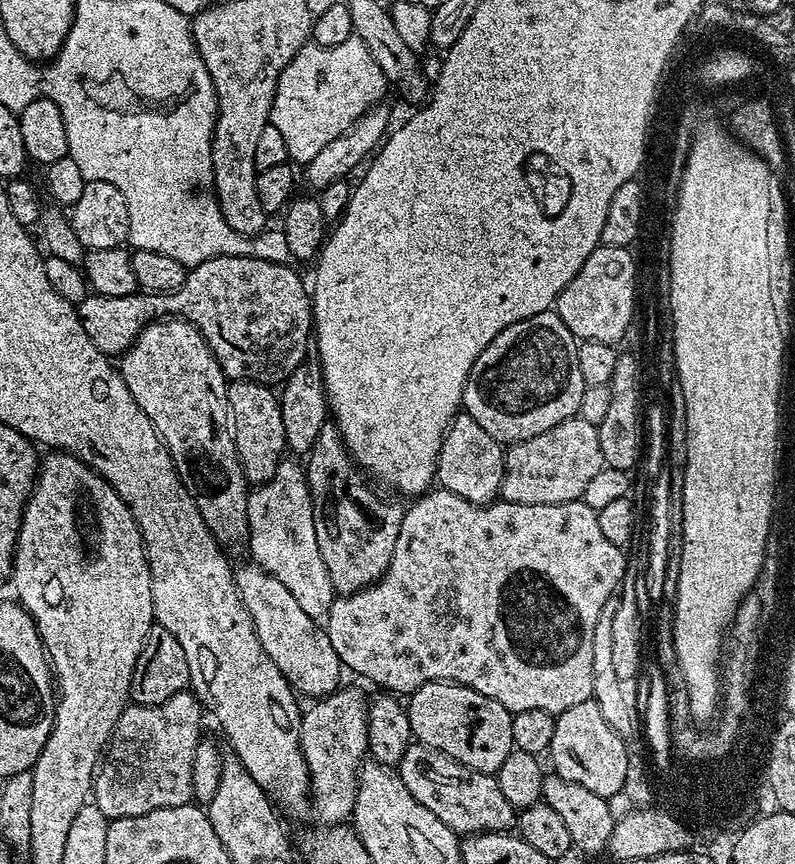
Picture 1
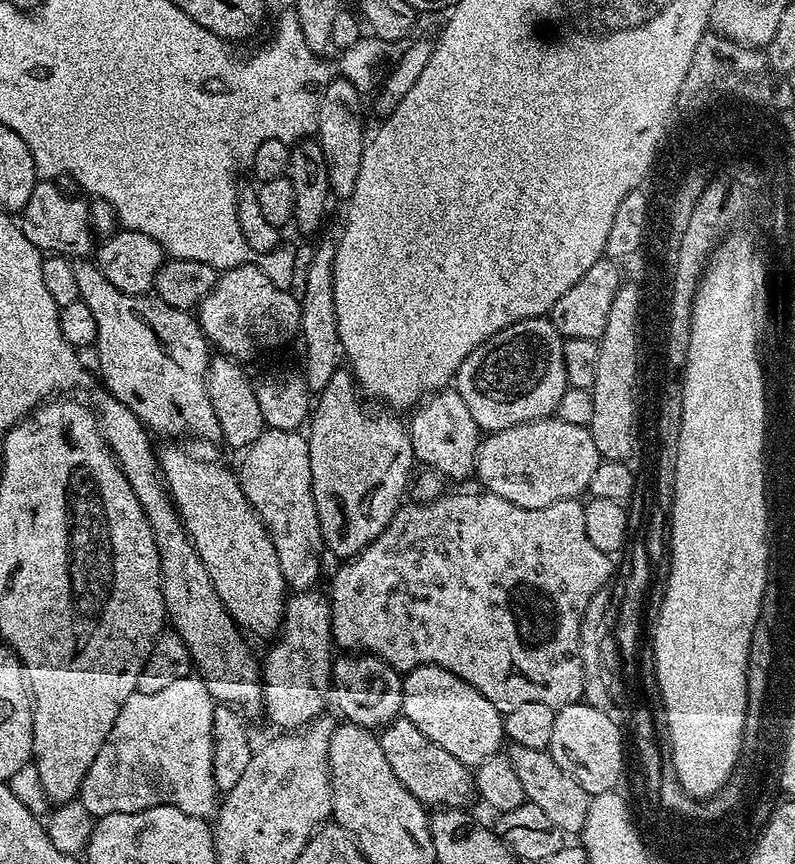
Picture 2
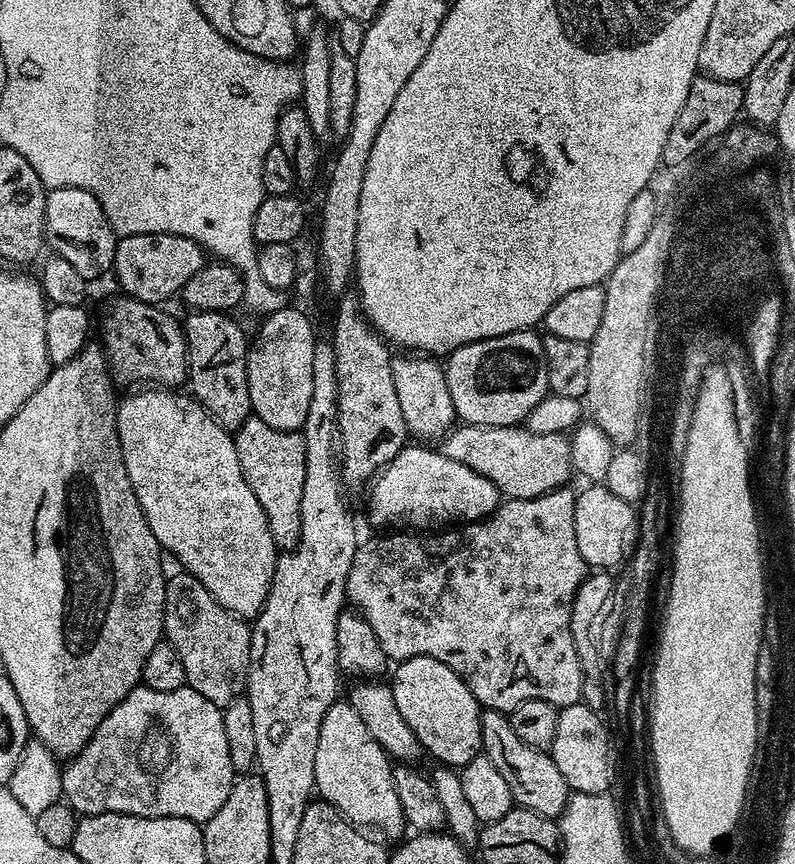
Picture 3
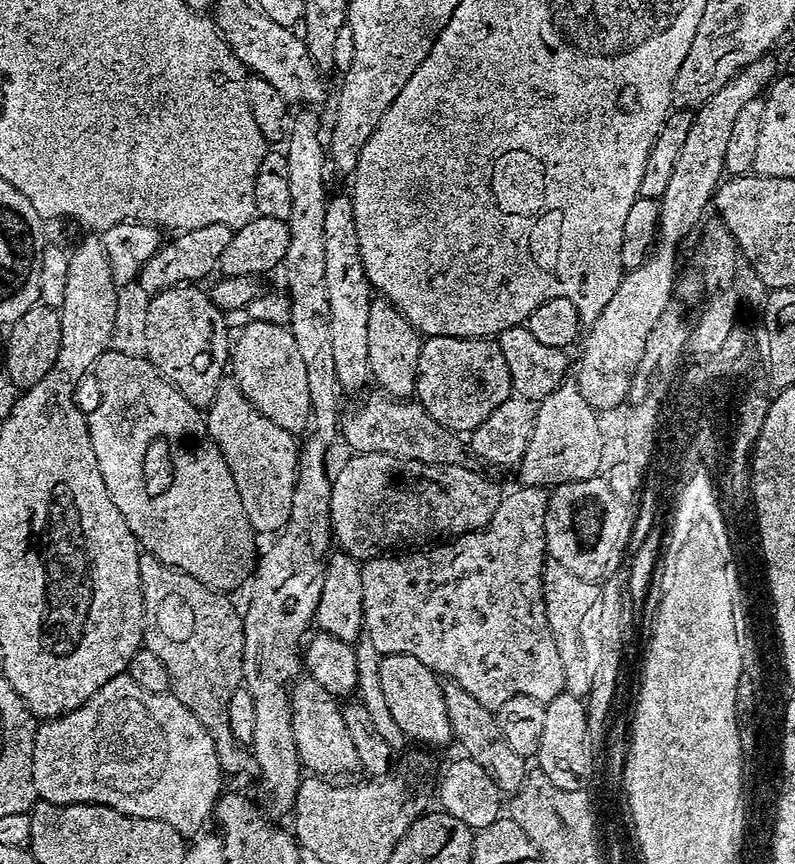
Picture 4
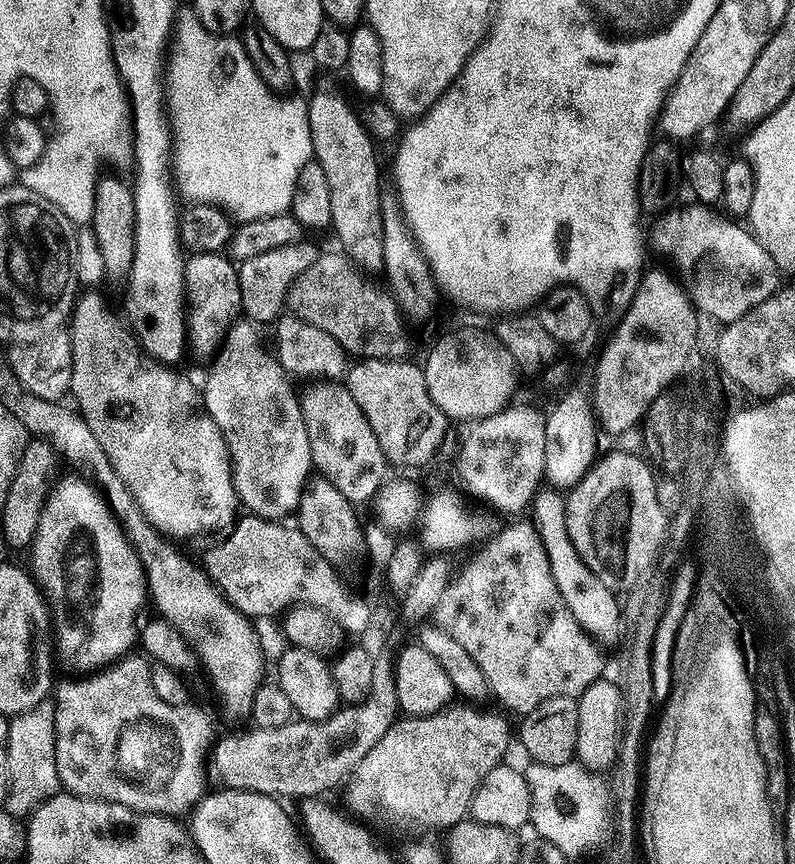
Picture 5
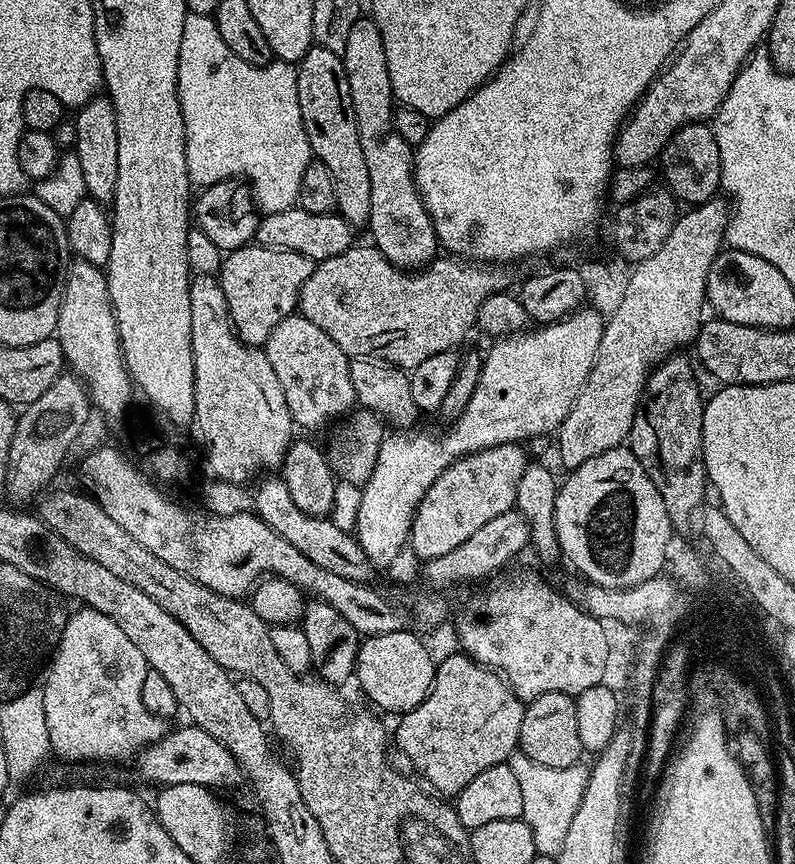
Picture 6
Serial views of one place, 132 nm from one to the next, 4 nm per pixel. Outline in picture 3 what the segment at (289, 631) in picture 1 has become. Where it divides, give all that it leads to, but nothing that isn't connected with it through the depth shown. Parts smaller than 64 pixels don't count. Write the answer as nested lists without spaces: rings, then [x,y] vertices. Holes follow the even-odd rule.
[[[176,390],[144,391],[148,392],[140,392],[137,396],[130,397],[129,400],[121,399],[116,409],[116,429],[122,446],[122,458],[126,466],[126,474],[134,486],[134,494],[142,506],[142,514],[146,514],[146,522],[152,533],[156,535],[156,541],[159,542],[161,549],[165,553],[173,552],[176,555],[177,562],[186,568],[184,570],[186,570],[187,575],[193,576],[233,616],[255,618],[260,615],[266,598],[272,590],[272,579],[276,574],[278,549],[276,539],[272,536],[272,531],[268,525],[266,514],[262,510],[258,498],[254,498],[254,490],[250,490],[250,486],[242,474],[235,439],[225,428],[218,426],[218,422],[214,422],[214,418],[210,418],[207,410],[191,395],[179,396],[179,391]]]

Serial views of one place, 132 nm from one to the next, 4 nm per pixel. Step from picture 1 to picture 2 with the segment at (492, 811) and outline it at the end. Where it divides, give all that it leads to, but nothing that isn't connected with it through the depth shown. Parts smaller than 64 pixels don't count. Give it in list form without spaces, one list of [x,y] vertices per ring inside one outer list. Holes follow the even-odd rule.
[[[397,718],[387,724],[379,733],[382,754],[386,754],[386,762],[390,762],[390,770],[398,774],[398,782],[414,794],[425,806],[441,808],[464,808],[476,796],[476,778],[469,765],[458,762],[454,754],[446,754],[442,746],[430,742],[414,722]]]

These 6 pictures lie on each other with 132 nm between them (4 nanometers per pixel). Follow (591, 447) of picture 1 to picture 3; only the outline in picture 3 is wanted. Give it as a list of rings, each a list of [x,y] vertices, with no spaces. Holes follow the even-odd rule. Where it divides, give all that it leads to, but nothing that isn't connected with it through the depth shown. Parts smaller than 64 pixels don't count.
[[[461,423],[442,441],[446,458],[470,466],[482,478],[490,478],[505,497],[513,500],[538,498],[555,488],[565,487],[574,476],[569,437],[564,434],[534,434],[527,427],[491,428]]]

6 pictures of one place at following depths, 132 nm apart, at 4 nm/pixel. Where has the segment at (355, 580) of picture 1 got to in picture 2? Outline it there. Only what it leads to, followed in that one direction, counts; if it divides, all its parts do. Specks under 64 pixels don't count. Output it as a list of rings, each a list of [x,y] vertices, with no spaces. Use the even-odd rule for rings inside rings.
[[[339,368],[317,395],[306,428],[311,492],[314,494],[316,513],[319,516],[321,541],[325,549],[328,548],[340,560],[352,559],[382,534],[405,499],[404,492],[407,484],[408,487],[410,484],[408,474],[416,464],[412,436],[405,423],[394,417],[397,415],[385,409],[370,408],[363,402],[365,403],[351,373]]]

